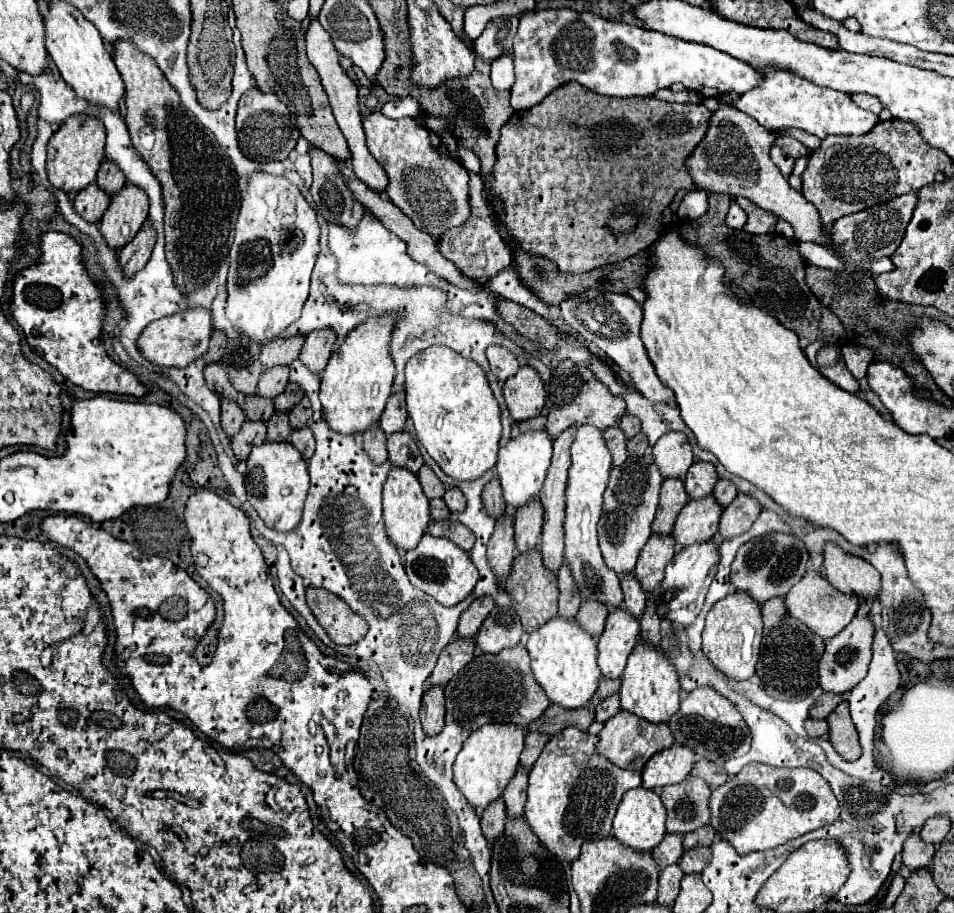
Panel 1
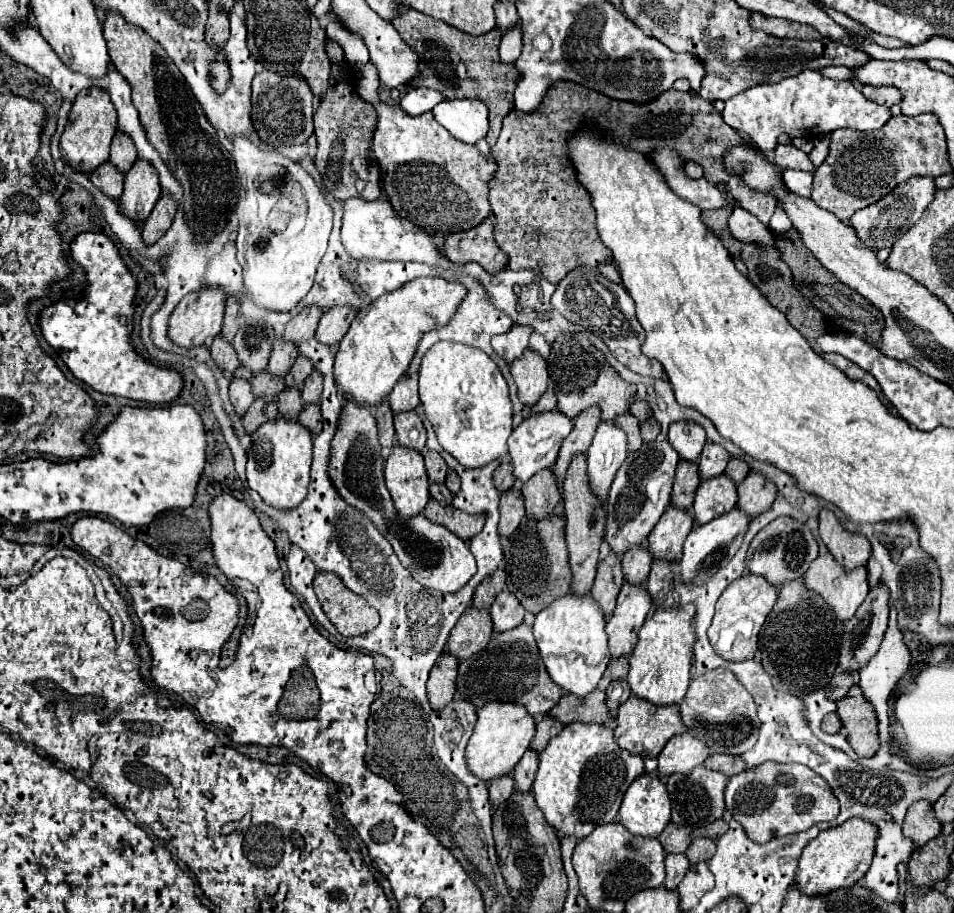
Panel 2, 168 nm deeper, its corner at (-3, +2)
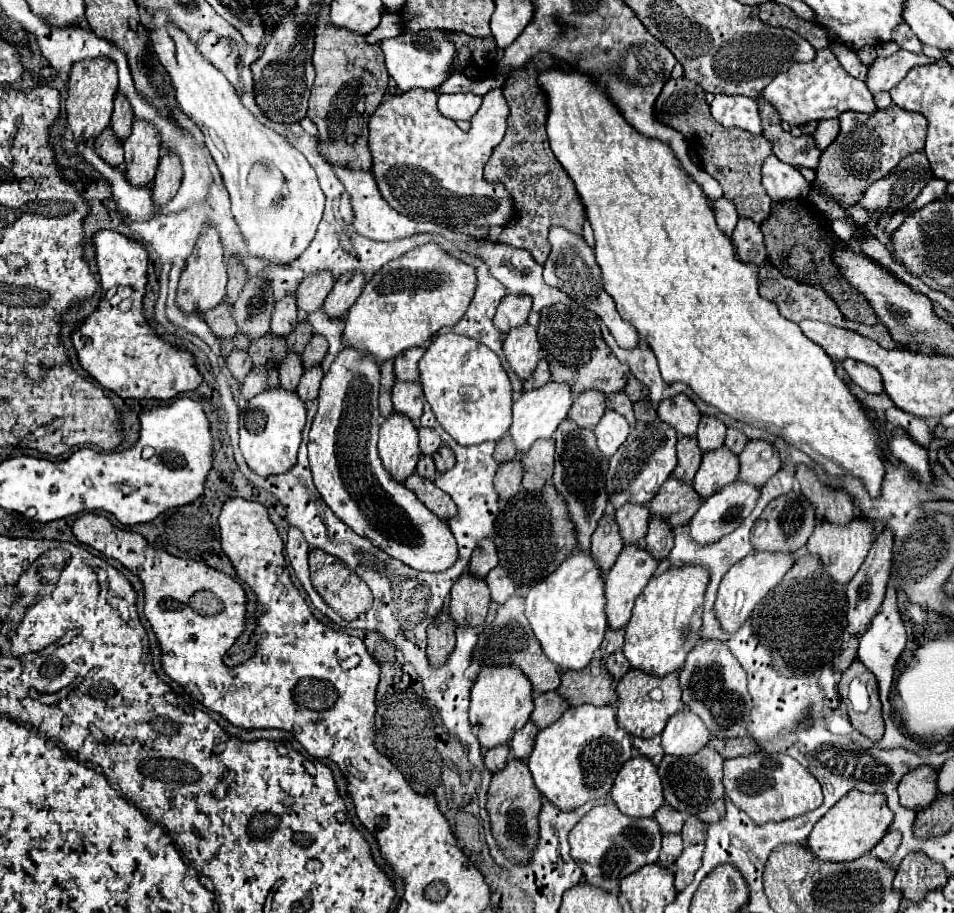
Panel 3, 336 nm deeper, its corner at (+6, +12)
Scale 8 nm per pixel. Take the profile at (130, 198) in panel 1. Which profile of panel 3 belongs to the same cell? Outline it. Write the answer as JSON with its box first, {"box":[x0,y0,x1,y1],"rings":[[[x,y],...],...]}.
{"box":[124,121,160,187],"rings":[[[136,121],[132,135],[124,141],[124,165],[126,177],[136,187],[152,183],[160,161],[160,137],[158,131],[142,121]]]}

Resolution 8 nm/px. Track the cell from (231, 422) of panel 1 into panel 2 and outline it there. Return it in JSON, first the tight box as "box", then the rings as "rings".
{"box":[229,377,253,415],"rings":[[[233,377],[231,379],[231,385],[229,385],[229,397],[231,397],[231,403],[237,411],[237,415],[245,415],[245,411],[249,409],[249,405],[253,403],[253,391],[251,391],[251,385],[247,379],[237,379]]]}

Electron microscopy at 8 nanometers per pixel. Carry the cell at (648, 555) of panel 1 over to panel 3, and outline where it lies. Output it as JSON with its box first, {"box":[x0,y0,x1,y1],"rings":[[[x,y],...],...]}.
{"box":[648,477,702,529],"rings":[[[668,477],[666,483],[662,483],[656,497],[650,501],[648,509],[650,515],[662,519],[674,529],[686,525],[686,521],[690,521],[690,517],[698,511],[700,503],[702,501],[692,491],[692,485]]]}

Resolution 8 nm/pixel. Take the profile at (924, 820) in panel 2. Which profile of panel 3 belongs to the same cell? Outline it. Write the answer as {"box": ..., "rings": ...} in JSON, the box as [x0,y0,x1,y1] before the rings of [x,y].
{"box":[898,767,936,811],"rings":[[[918,767],[910,771],[906,777],[902,777],[898,785],[900,805],[910,811],[922,811],[932,805],[936,791],[936,771],[930,767]]]}

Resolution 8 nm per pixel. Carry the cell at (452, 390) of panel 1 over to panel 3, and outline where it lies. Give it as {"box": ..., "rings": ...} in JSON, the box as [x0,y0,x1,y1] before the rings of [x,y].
{"box":[418,333,512,447],"rings":[[[440,333],[432,339],[432,345],[420,359],[418,369],[428,405],[438,423],[458,445],[470,447],[504,437],[512,417],[512,387],[494,351],[470,337]]]}

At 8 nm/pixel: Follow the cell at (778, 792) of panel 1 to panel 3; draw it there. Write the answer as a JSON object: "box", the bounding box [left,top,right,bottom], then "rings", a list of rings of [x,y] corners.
{"box":[722,753,824,825],"rings":[[[754,753],[748,757],[726,759],[722,783],[726,789],[726,797],[756,825],[794,819],[798,815],[818,809],[824,801],[822,787],[816,777],[796,759],[782,753]]]}

